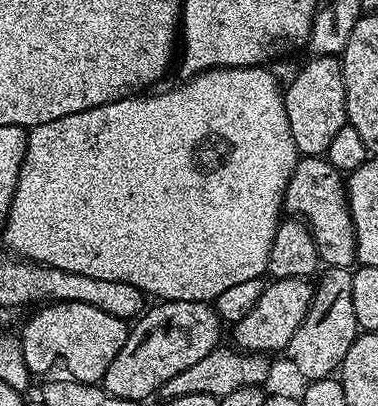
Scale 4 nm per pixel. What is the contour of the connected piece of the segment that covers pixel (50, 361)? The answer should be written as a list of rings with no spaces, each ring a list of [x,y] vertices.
[[[52,302],[43,305],[26,322],[20,331],[24,348],[24,364],[28,364],[31,375],[50,374],[54,378],[69,378],[76,382],[101,383],[104,372],[108,372],[108,364],[116,360],[116,352],[124,348],[128,333],[127,319],[108,316],[108,312],[100,312],[100,308],[92,308],[92,304],[79,302]]]

